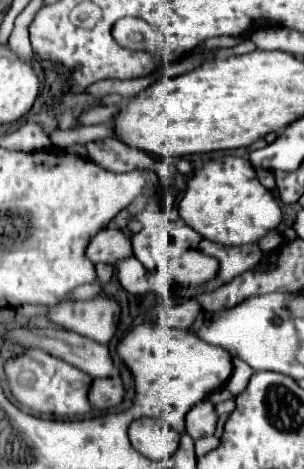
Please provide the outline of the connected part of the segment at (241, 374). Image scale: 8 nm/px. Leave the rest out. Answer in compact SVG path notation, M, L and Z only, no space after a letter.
M235 360L235 362L233 362L233 374L231 374L229 382L227 382L227 390L229 390L233 396L241 394L241 392L245 390L245 386L247 386L247 382L249 382L252 374L252 368L249 368L245 362Z

